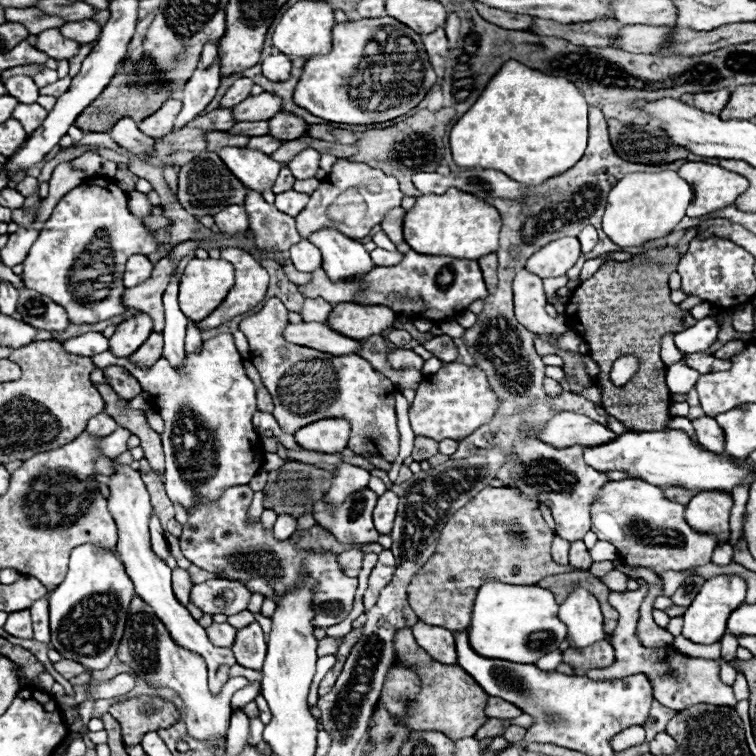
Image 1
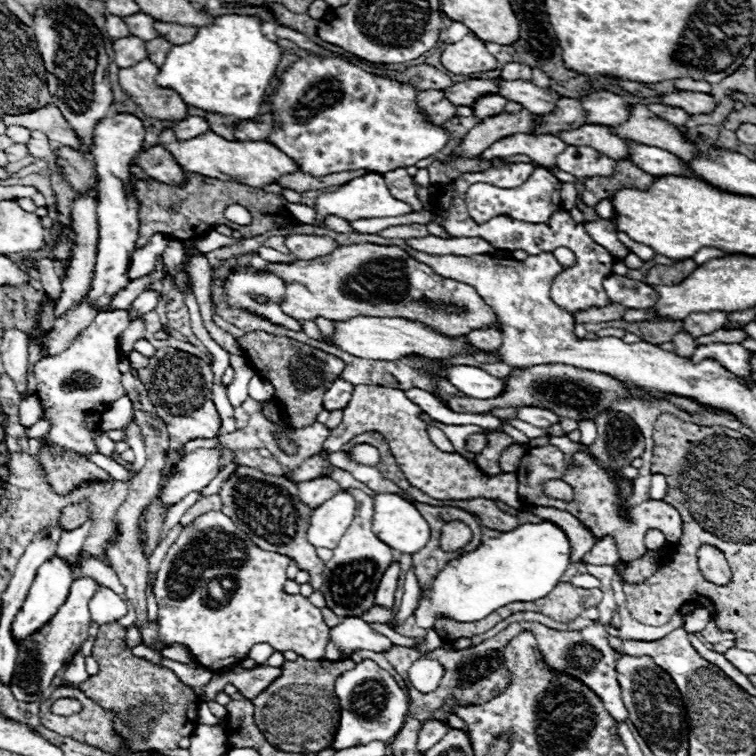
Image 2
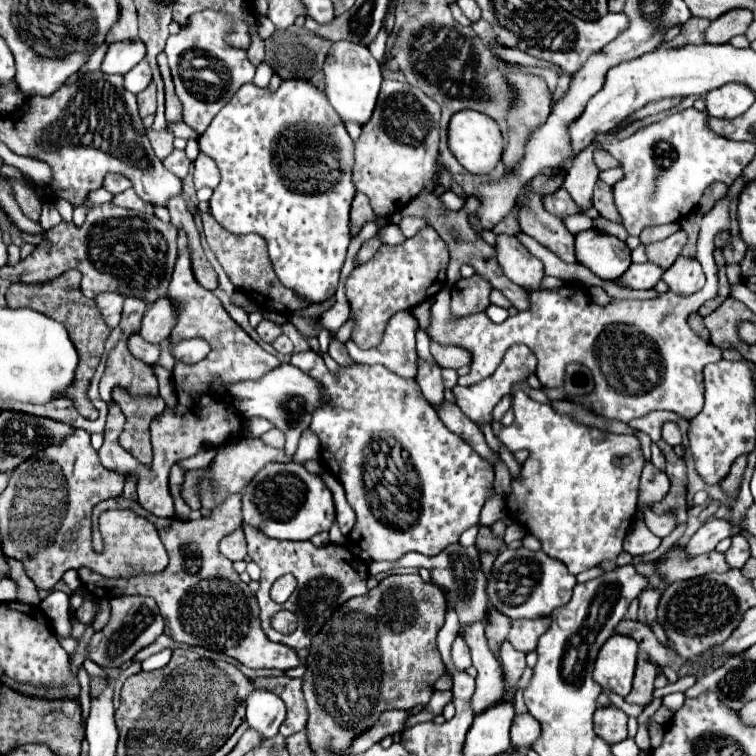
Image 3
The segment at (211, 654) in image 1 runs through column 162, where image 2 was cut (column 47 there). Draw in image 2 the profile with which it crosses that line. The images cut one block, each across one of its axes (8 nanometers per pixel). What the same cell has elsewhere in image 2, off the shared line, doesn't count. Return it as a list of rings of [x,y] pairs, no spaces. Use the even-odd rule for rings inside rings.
[[[60,558],[48,560],[46,564],[42,564],[36,572],[34,584],[30,586],[30,592],[26,596],[26,600],[22,602],[22,608],[18,612],[18,616],[14,616],[14,624],[12,624],[12,636],[16,640],[16,644],[20,644],[26,636],[38,632],[44,624],[48,624],[52,620],[52,616],[58,612],[58,608],[66,602],[66,596],[70,592],[70,584],[72,584],[74,576],[72,570],[68,568],[68,564]]]

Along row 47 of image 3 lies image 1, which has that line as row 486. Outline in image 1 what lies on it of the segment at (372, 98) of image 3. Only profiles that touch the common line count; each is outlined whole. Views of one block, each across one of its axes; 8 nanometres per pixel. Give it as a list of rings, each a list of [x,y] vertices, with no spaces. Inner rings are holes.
[[[336,464],[336,466],[328,466],[328,468],[336,468],[338,474],[334,476],[332,480],[332,488],[328,490],[326,498],[332,500],[334,506],[338,506],[340,502],[346,502],[346,498],[362,488],[368,486],[368,480],[370,480],[370,472],[364,470],[364,468],[358,468],[358,466],[352,466],[352,464]]]

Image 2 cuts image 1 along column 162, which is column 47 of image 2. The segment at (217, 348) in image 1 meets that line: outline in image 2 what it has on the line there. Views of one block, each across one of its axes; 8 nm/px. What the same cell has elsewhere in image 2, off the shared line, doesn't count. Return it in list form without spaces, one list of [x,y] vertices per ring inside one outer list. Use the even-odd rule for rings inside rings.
[[[126,310],[98,312],[94,322],[72,340],[72,346],[56,356],[42,358],[34,366],[34,376],[38,382],[36,396],[42,406],[40,418],[50,420],[50,432],[44,434],[40,440],[50,444],[54,452],[72,450],[82,458],[98,452],[92,434],[98,428],[104,410],[108,410],[108,406],[118,398],[126,396],[126,390],[120,382],[122,374],[118,370],[118,340],[126,328]]]

